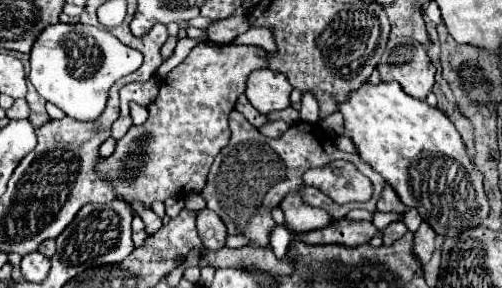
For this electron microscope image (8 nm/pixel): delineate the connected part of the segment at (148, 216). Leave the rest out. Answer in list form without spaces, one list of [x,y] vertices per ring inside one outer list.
[[[135,203],[133,205],[133,211],[143,219],[143,223],[145,223],[145,231],[147,231],[147,235],[151,235],[151,233],[157,233],[157,229],[161,229],[161,219],[151,211],[151,209],[147,209],[147,207],[143,207],[143,205],[139,205],[139,203]]]

